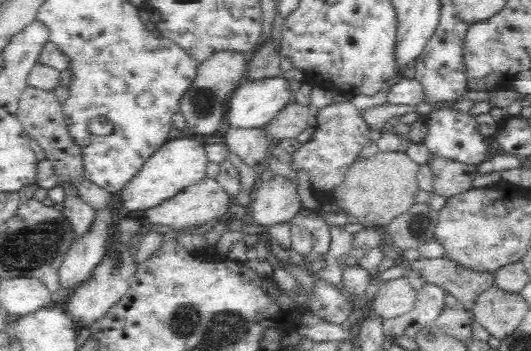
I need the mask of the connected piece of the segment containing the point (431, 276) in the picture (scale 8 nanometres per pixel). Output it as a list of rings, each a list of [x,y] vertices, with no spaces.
[[[419,257],[416,261],[409,262],[409,266],[420,270],[429,284],[440,286],[451,293],[457,298],[458,306],[470,311],[473,298],[482,290],[495,286],[493,270],[477,270],[475,266],[465,266],[456,258]]]

